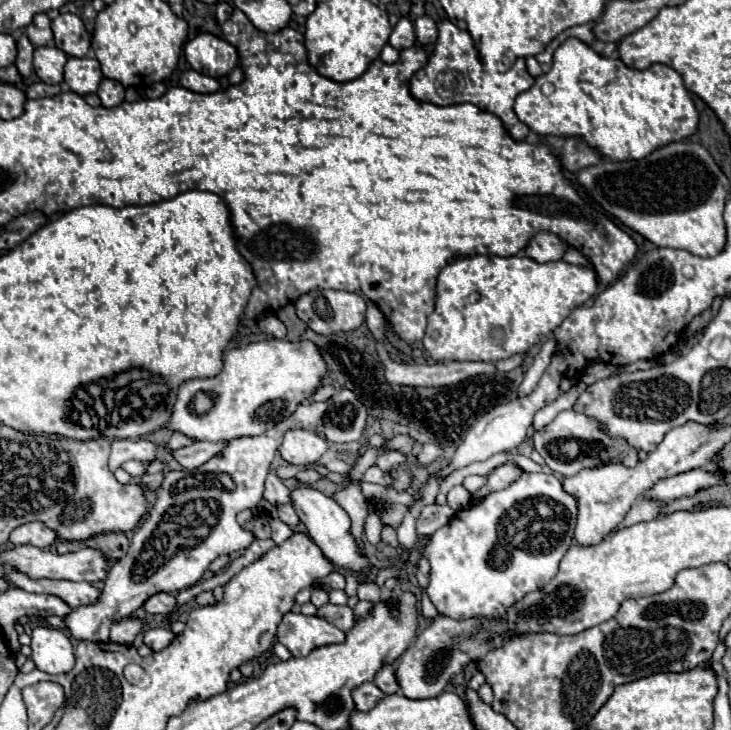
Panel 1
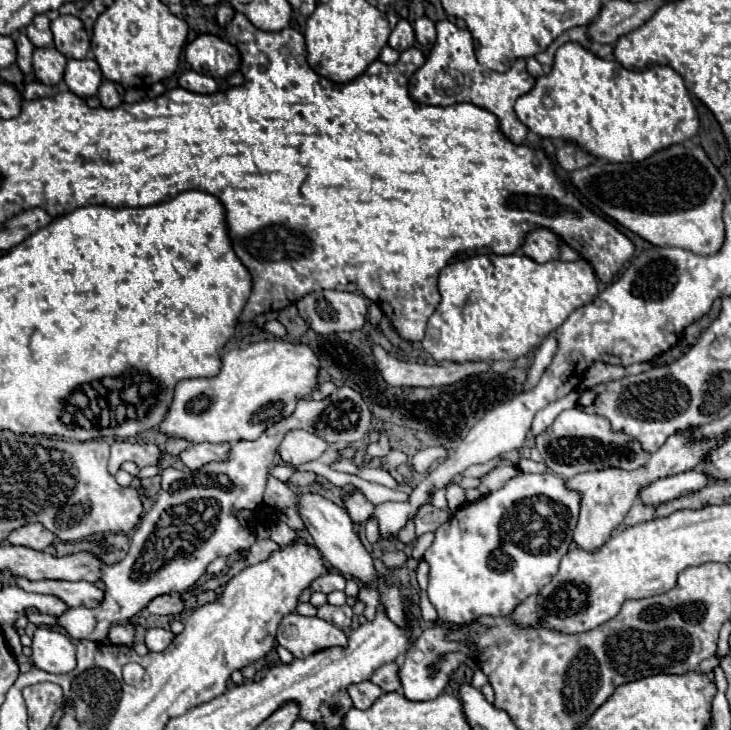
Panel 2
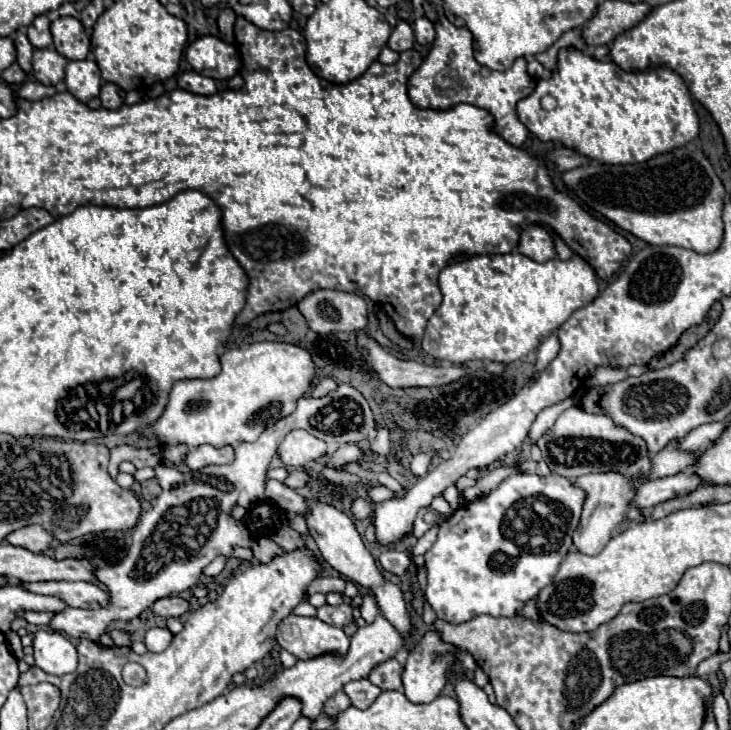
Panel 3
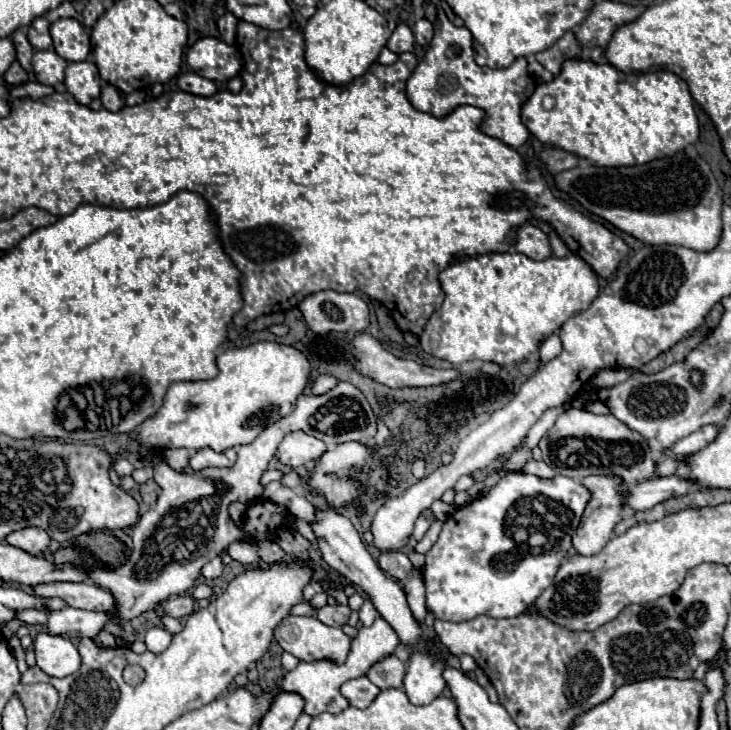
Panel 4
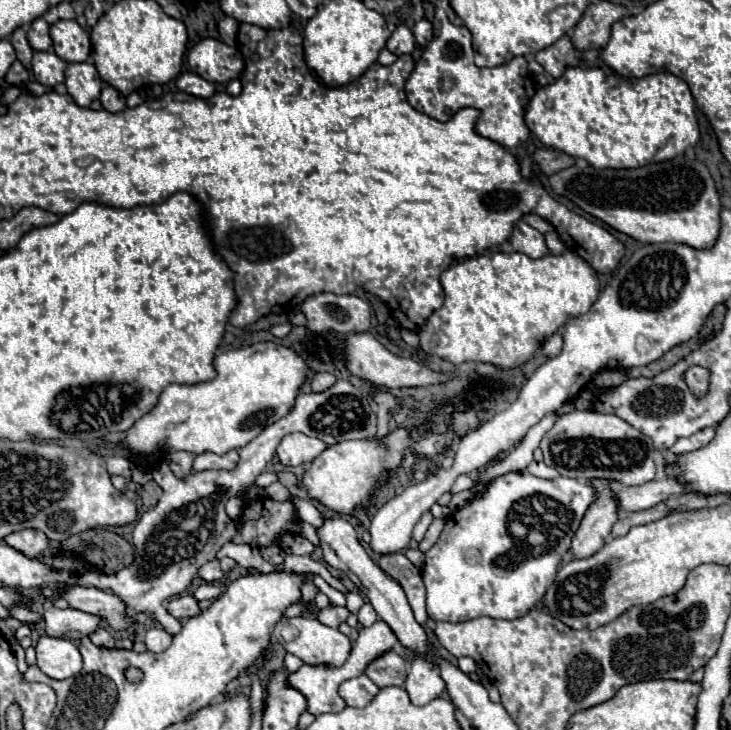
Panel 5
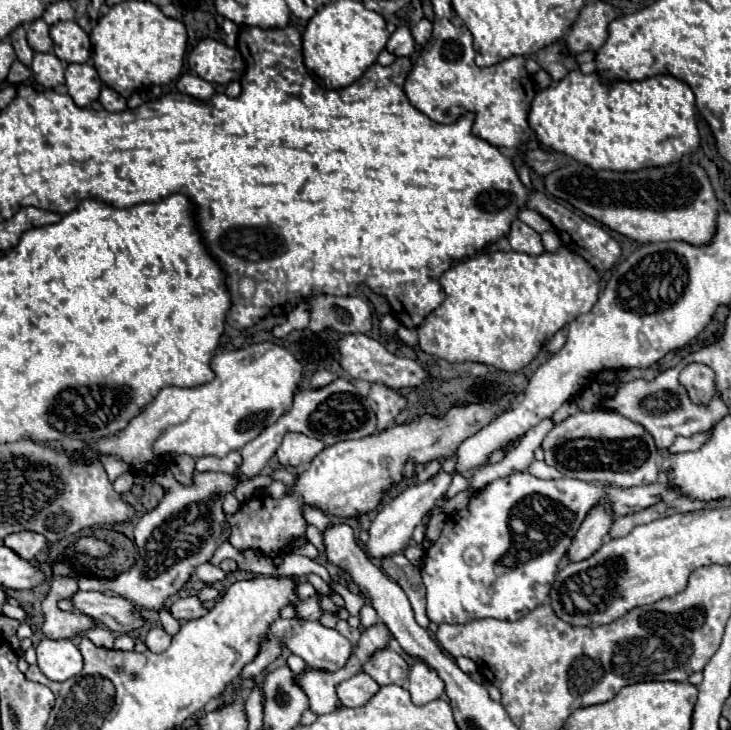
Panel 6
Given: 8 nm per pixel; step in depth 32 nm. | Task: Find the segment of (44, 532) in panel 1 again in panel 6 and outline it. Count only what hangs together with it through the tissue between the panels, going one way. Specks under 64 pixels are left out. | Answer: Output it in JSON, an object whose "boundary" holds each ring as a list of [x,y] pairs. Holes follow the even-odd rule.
{"boundary":[[[16,532],[16,534],[8,534],[4,538],[4,546],[8,546],[20,558],[30,562],[30,560],[36,558],[36,554],[40,550],[44,550],[48,546],[48,542],[46,542],[44,536],[40,536],[36,532]]]}

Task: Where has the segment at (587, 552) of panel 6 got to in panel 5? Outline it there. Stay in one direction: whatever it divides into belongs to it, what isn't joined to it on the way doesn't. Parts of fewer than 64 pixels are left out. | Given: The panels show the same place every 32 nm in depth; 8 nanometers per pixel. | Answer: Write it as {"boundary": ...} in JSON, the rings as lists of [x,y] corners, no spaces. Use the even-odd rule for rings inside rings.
{"boundary":[[[592,480],[590,484],[598,490],[598,498],[592,504],[592,508],[588,508],[580,528],[572,536],[570,550],[572,550],[574,558],[588,558],[588,556],[596,554],[604,546],[606,538],[610,536],[612,524],[618,520],[616,500],[612,498],[610,482],[608,480]]]}

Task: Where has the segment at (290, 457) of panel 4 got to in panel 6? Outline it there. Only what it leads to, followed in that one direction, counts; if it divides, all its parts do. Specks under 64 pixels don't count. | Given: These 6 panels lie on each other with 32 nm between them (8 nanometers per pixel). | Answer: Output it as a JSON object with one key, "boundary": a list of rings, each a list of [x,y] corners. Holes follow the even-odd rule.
{"boundary":[[[286,434],[280,448],[276,450],[276,456],[282,466],[296,468],[296,466],[308,464],[322,450],[324,450],[324,444],[316,438],[308,438],[304,434]]]}

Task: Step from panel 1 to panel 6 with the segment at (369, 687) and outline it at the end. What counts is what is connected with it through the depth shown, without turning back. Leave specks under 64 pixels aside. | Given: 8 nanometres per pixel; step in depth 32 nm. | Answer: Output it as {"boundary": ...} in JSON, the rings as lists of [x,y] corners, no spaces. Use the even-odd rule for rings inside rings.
{"boundary":[[[358,672],[352,678],[340,682],[336,686],[336,694],[342,706],[362,706],[378,692],[378,688],[380,686],[372,676],[368,676],[366,672]]]}

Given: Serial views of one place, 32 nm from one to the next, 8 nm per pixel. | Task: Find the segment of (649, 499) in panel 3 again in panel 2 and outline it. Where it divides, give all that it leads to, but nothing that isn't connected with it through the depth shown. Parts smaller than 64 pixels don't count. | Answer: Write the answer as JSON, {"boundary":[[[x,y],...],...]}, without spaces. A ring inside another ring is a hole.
{"boundary":[[[688,470],[688,472],[660,478],[660,480],[648,484],[646,488],[640,490],[638,498],[646,506],[658,506],[662,502],[680,498],[680,496],[688,496],[688,494],[700,490],[708,482],[710,482],[710,478],[704,476],[702,470]]]}

